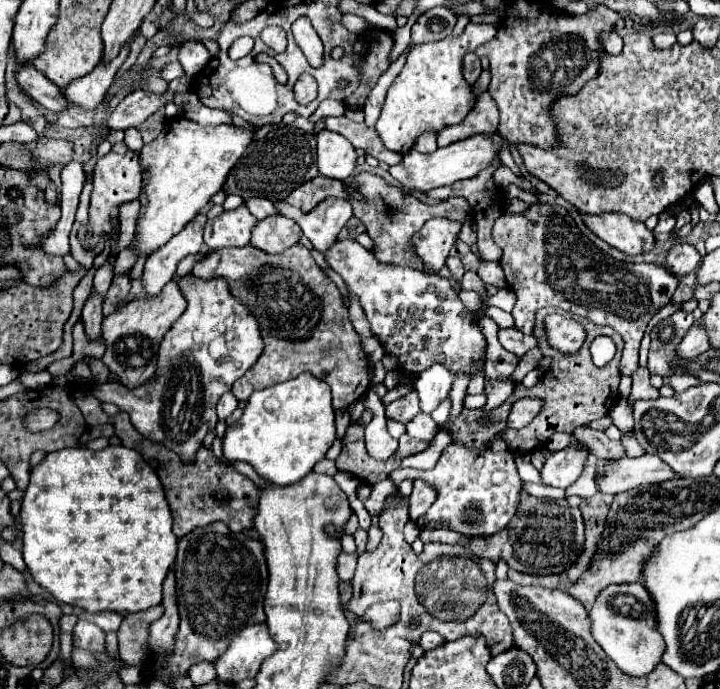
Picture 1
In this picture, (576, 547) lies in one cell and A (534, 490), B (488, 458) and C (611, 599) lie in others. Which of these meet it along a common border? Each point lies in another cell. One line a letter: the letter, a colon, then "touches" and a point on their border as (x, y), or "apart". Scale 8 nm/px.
A: touches (542, 499)
B: touches (514, 516)
C: apart

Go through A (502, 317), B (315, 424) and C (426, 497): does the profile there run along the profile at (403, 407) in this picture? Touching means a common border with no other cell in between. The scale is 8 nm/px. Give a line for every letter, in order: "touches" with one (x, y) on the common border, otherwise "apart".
A: apart
B: apart
C: apart

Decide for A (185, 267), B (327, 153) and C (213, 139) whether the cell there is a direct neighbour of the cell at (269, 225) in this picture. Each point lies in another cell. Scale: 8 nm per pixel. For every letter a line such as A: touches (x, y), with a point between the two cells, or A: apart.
A: apart
B: apart
C: apart

